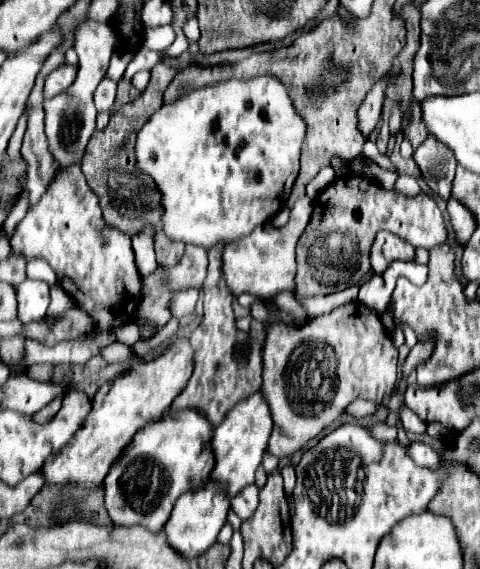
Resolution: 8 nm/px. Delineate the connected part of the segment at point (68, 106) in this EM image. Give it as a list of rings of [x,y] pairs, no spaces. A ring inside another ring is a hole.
[[[83,20],[81,24],[77,24],[73,38],[75,38],[73,46],[79,56],[77,78],[73,86],[69,86],[65,92],[61,92],[51,100],[45,100],[45,134],[49,142],[49,152],[61,166],[79,164],[83,158],[85,146],[95,130],[97,110],[93,106],[93,92],[107,72],[109,58],[119,48],[117,36],[113,36],[113,28],[109,24],[101,24],[93,20]]]

